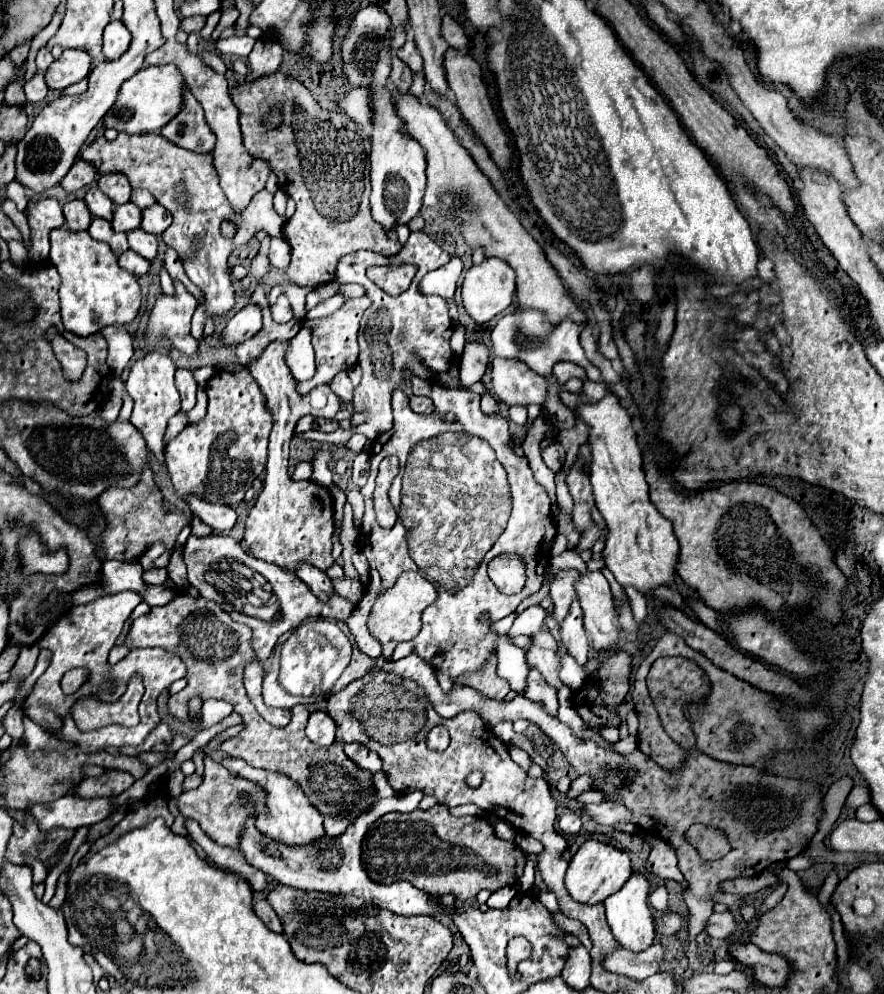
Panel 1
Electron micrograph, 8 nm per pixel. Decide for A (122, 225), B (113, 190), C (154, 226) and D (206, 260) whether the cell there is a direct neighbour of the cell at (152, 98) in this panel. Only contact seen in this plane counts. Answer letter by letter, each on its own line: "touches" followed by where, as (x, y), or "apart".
A: apart
B: apart
C: apart
D: touches (139, 134)

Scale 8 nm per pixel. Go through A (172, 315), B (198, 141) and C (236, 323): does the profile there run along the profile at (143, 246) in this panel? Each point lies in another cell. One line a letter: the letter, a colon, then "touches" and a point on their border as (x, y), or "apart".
A: apart
B: apart
C: apart

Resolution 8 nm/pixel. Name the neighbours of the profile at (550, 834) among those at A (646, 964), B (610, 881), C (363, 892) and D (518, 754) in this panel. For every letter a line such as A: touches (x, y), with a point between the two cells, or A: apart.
A: touches (608, 952)
B: touches (571, 896)
C: touches (412, 791)
D: touches (516, 762)

